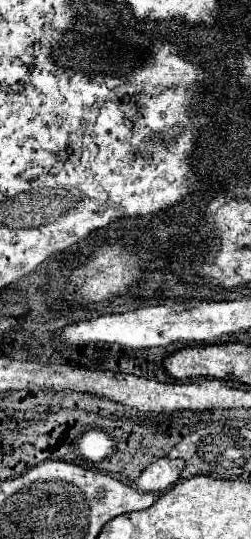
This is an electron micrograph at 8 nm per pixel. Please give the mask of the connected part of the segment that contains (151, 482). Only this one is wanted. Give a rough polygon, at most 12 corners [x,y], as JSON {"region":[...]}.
{"region":[[158,458],[136,478],[142,492],[178,482],[182,458]]}

